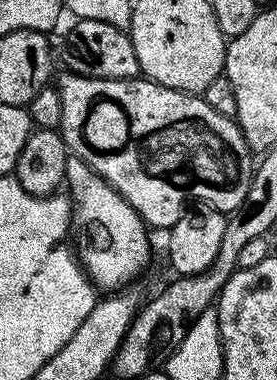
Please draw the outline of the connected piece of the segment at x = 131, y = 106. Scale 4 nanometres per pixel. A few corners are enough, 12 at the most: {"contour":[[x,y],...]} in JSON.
{"contour":[[144,77],[55,83],[70,152],[139,213],[232,213],[234,116]]}

